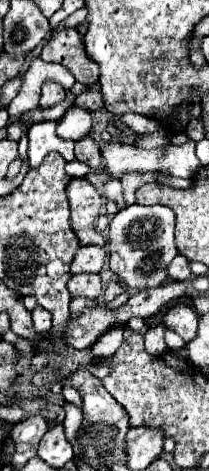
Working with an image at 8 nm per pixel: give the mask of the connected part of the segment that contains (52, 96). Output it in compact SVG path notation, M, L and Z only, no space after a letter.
M46 81L42 85L42 97L40 97L40 107L52 107L56 103L60 103L62 99L66 97L66 91L60 83L54 83L54 81Z

